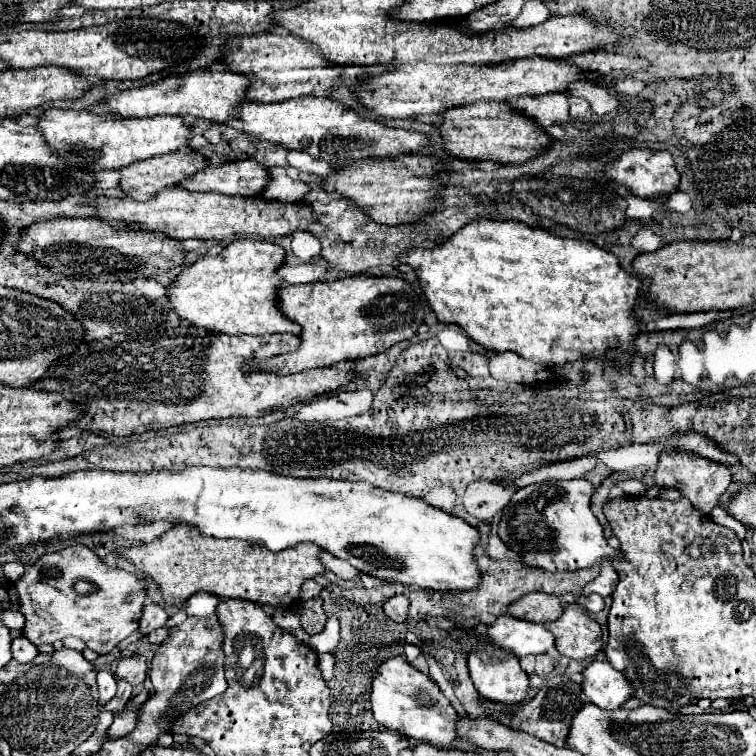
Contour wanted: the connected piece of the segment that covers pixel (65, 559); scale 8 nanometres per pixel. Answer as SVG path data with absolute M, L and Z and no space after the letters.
M70 544L58 552L44 554L14 586L20 594L20 612L26 616L24 636L32 644L52 644L66 636L76 636L98 654L108 654L138 630L148 594L146 576L106 566L84 544Z

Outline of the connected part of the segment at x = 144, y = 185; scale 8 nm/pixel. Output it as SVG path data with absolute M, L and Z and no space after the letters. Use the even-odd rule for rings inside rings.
M180 150L180 152L172 152L172 154L148 158L144 162L136 162L132 166L126 166L124 170L120 170L120 174L122 174L120 186L122 186L122 190L124 190L124 194L128 198L138 200L138 202L146 202L148 198L156 196L160 190L178 186L182 180L194 176L196 172L204 170L206 166L208 166L208 160L200 152L184 152L184 150Z

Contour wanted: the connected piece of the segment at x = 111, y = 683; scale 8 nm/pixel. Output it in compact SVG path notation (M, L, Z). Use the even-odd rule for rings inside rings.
M108 670L98 672L98 690L100 690L100 702L106 704L116 694L116 678Z

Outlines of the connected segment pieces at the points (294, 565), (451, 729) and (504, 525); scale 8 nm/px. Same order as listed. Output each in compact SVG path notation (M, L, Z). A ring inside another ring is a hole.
M174 526L152 544L144 544L134 552L124 552L126 558L132 554L138 558L150 558L150 566L144 570L160 586L160 592L168 604L182 606L192 594L204 590L214 592L222 598L242 598L260 606L288 606L298 600L300 588L308 578L326 572L320 562L320 546L300 544L284 552L270 552L264 546L252 546L240 540L218 540L192 530L190 526Z
M402 656L390 658L378 668L378 676L372 684L372 710L378 724L408 738L428 742L436 748L448 750L458 738L456 720L458 712L450 700L440 692L440 688L414 666L410 666Z
M548 480L520 488L502 510L498 536L508 548L518 552L526 564L548 570L590 568L606 560L620 560L620 552L606 544L602 526L590 510L590 498L596 486L588 480Z

